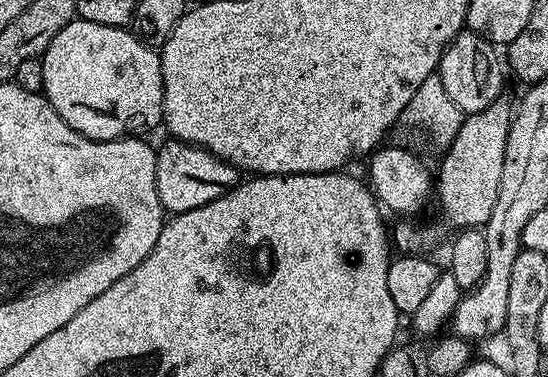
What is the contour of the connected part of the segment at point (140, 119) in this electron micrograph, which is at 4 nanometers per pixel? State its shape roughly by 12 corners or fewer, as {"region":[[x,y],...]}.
{"region":[[76,17],[43,94],[96,142],[163,121],[161,54]]}

